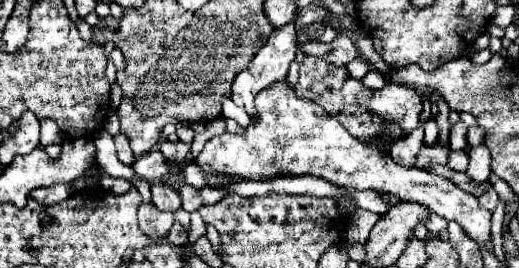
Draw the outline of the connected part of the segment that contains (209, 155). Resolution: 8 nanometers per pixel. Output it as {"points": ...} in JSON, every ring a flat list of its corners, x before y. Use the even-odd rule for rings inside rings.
{"points":[[276,81,270,87,266,87,264,91,260,91,254,99,256,103,256,119,252,119,252,123,248,125,248,129,240,135,218,135,212,137,202,153,196,157,196,163,202,167,206,183,216,187,220,183,224,183,226,179,238,181,238,179,252,179,252,181,260,181,260,179,270,179,276,175,312,175,318,179,324,179,328,183,334,183,338,187,348,187,348,189,374,189,378,193,396,193,402,201,418,201,428,205,436,215,448,219,448,221,456,221,468,235,472,241,478,243,478,247,482,249,490,249,492,247,492,233,490,233,490,211,486,211,484,207,478,205,478,199,462,189,458,189,452,181,428,173,424,169,416,169,416,167,402,167,396,165,392,161,392,157,380,157,380,153,376,153,372,147,364,145,362,141,354,139,334,117,330,117,324,109,320,109,320,105,316,105,312,99,304,99,298,97,294,87,290,87,288,81]]}

